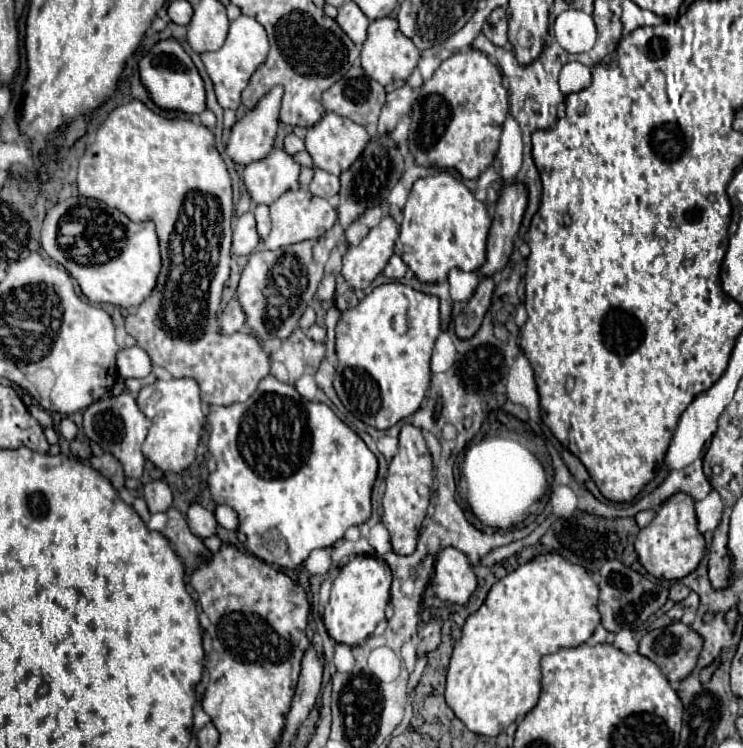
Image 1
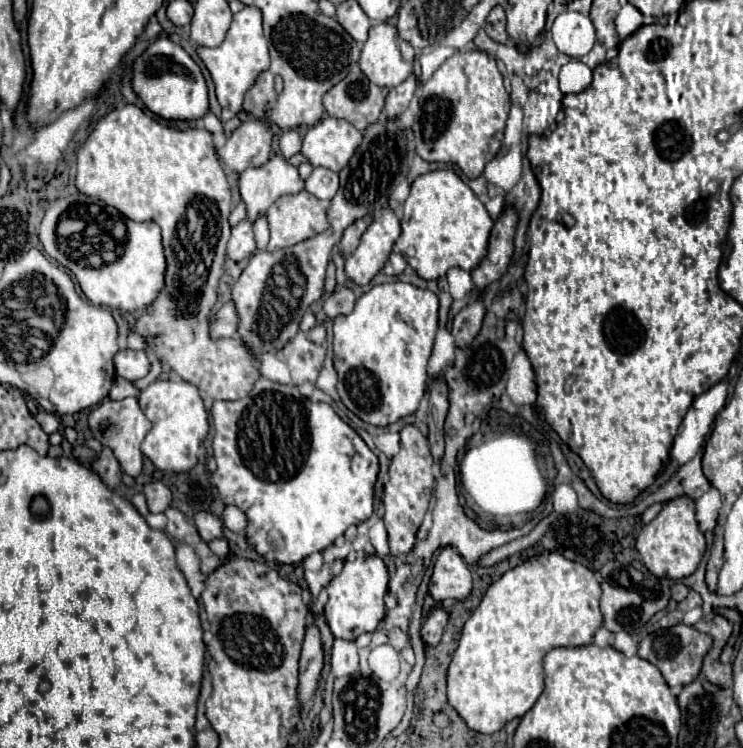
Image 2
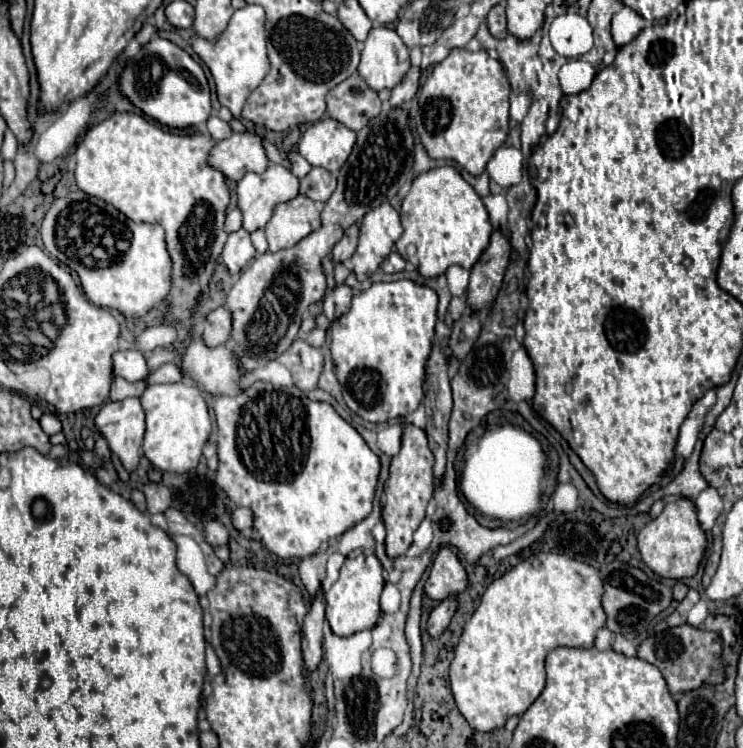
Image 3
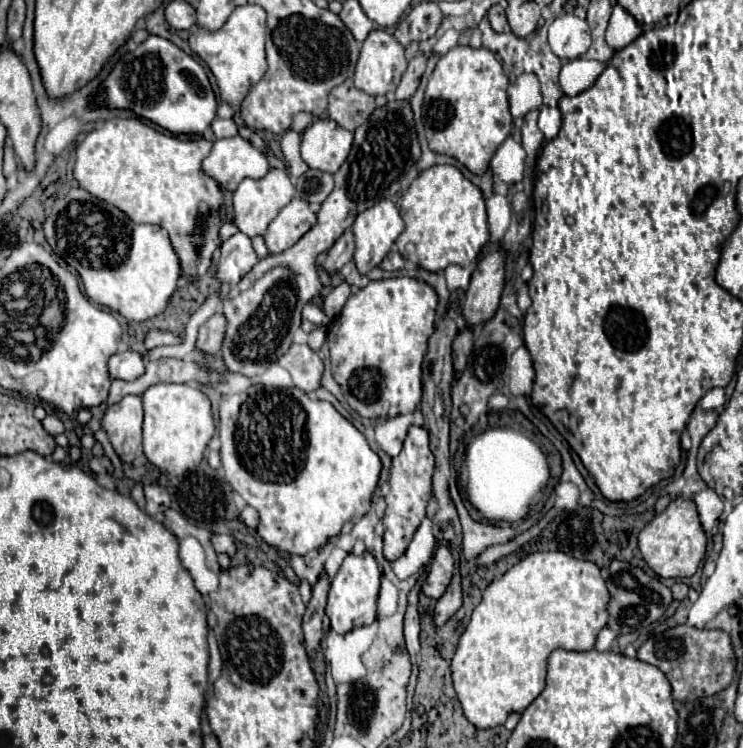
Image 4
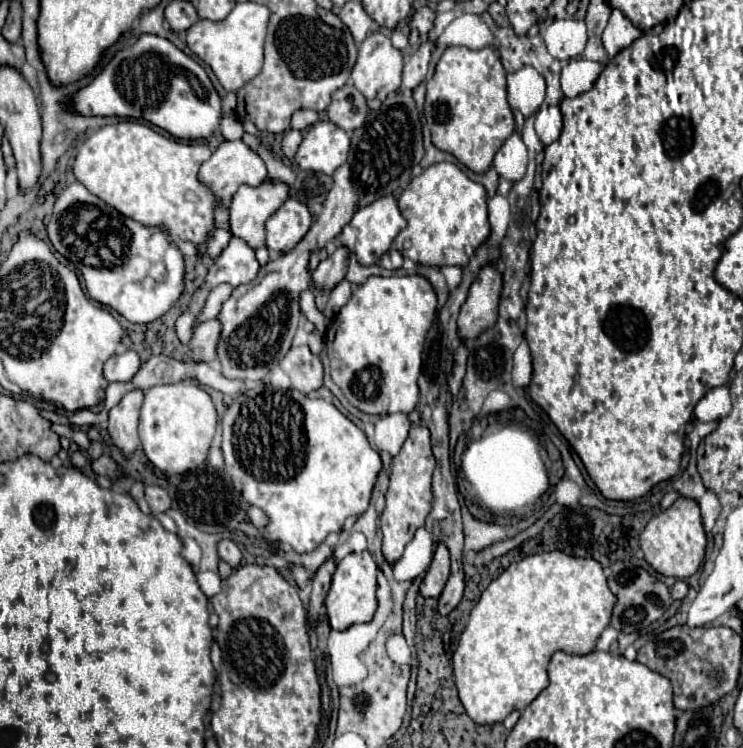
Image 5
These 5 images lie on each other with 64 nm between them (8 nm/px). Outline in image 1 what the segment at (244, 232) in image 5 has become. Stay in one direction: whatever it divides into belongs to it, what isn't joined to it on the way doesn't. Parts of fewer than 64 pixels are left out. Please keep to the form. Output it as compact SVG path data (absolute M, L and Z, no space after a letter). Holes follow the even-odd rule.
M282 148L272 150L264 160L252 162L244 168L244 188L252 200L252 206L270 206L288 190L298 190L300 166Z

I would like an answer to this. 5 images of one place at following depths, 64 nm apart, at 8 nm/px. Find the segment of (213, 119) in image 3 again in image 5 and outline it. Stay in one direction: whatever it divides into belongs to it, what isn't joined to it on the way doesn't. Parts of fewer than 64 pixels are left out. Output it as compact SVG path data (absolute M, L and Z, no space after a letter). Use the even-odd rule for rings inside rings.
M228 116L220 124L220 132L226 140L240 140L242 134L244 134L244 128L242 128L242 122L236 116Z

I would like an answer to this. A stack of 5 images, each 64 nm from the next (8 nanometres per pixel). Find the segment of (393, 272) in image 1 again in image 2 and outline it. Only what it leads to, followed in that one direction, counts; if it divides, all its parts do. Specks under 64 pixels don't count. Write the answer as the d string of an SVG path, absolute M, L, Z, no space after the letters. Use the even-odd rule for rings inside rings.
M392 252L390 258L388 258L388 262L384 264L382 270L384 270L386 274L390 274L390 276L398 276L398 274L404 272L404 268L406 268L406 260L404 260L404 256L398 254L398 252Z

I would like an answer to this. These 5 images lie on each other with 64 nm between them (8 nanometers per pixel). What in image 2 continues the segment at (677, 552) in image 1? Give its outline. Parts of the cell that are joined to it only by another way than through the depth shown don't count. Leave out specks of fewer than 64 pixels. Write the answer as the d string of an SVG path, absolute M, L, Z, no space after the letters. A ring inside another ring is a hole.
M682 496L682 498L674 498L666 502L662 512L650 524L646 524L642 532L638 534L636 548L640 552L644 566L658 578L664 576L664 578L680 580L694 574L706 550L704 534L700 532L698 522L696 522L694 500Z

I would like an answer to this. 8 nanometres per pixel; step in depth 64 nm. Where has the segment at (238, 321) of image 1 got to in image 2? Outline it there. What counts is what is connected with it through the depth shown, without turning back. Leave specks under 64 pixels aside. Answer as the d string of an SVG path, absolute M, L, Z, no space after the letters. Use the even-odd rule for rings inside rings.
M232 302L224 304L210 320L210 338L232 338L238 332L238 314Z

